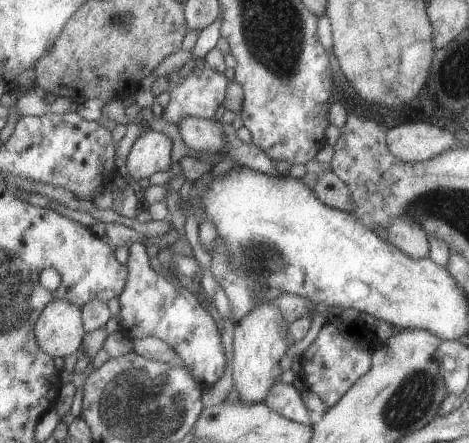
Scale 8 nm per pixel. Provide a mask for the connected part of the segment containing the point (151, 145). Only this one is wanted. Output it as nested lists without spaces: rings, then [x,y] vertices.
[[[148,130],[134,142],[123,166],[123,173],[136,186],[141,178],[149,178],[155,172],[169,171],[173,163],[170,159],[173,145],[167,134]]]

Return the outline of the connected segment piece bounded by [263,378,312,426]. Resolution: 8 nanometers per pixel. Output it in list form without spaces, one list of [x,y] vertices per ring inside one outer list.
[[[281,378],[276,379],[270,390],[267,390],[263,403],[284,418],[312,426],[308,409],[302,403],[301,393],[294,385],[282,382]]]

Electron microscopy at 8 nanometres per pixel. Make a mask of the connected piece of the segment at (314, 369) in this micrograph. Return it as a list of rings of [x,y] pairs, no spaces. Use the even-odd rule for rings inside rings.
[[[337,317],[327,321],[299,359],[298,367],[304,368],[304,384],[328,408],[332,408],[358,378],[370,370],[371,358],[378,344],[372,329],[361,321],[350,326]]]

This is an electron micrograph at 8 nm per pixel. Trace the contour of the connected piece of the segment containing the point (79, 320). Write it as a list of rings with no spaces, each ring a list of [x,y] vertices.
[[[68,299],[52,301],[37,324],[41,345],[55,358],[77,353],[86,333],[83,308]]]

